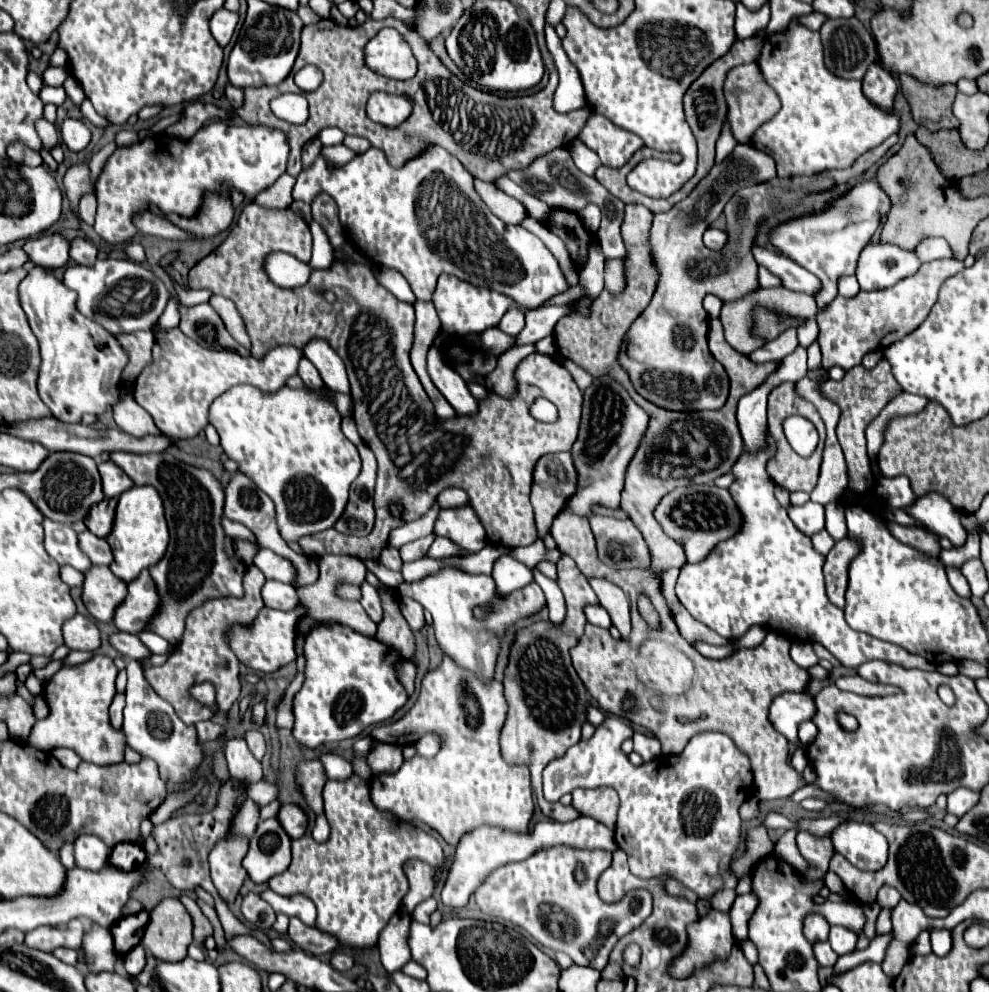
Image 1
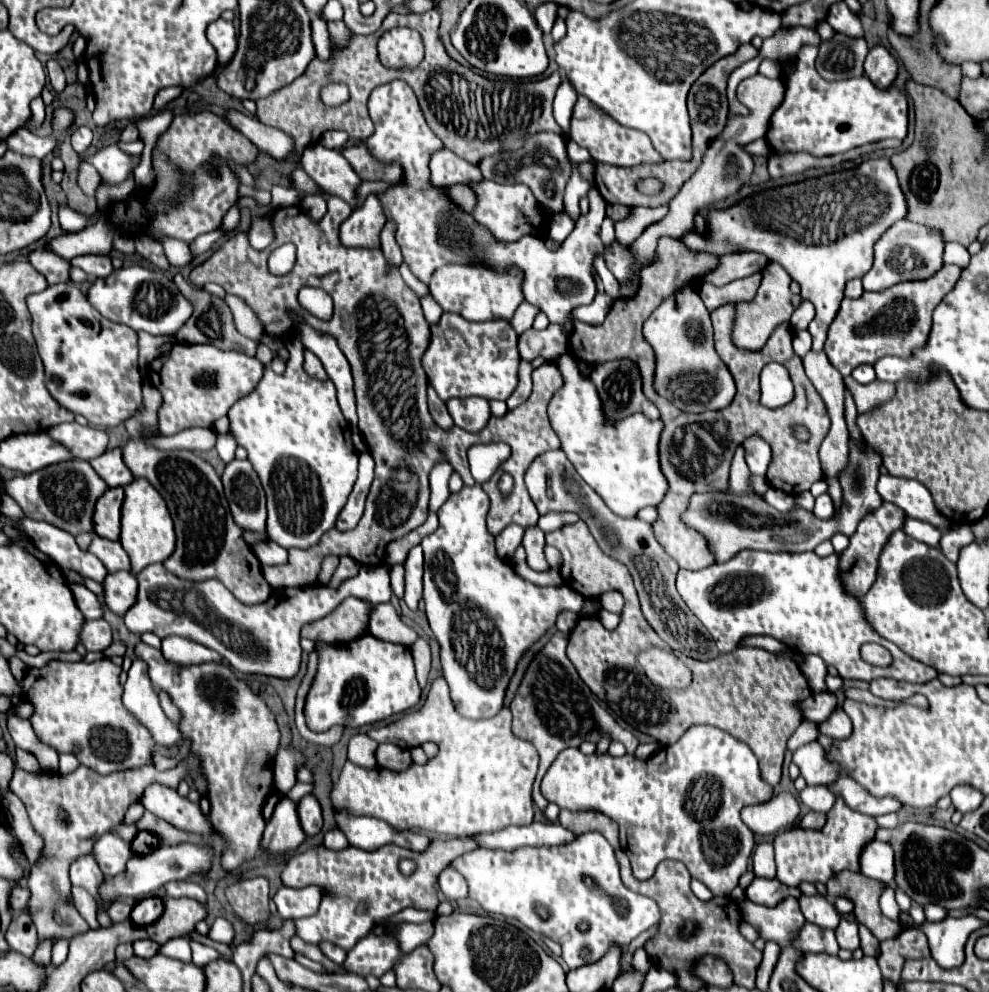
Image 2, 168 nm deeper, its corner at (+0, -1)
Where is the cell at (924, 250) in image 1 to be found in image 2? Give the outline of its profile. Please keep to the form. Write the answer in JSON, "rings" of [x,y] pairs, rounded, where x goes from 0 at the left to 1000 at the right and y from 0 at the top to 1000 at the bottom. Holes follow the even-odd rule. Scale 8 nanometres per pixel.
{"rings":[[[957,245],[954,249],[954,265],[965,265],[969,269],[977,269],[981,263],[981,257],[977,253],[977,249],[973,249],[971,245]]]}

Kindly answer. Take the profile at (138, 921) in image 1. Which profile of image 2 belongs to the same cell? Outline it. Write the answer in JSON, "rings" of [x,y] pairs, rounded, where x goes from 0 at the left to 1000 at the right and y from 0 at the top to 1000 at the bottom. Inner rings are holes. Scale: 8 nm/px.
{"rings":[[[150,904],[150,906],[144,906],[135,912],[131,926],[138,934],[148,934],[148,932],[154,932],[164,922],[164,918],[166,918],[164,906]]]}

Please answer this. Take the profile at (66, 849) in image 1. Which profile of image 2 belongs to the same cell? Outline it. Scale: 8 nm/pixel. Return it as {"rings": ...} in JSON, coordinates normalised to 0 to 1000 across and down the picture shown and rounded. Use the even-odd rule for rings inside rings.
{"rings":[[[83,862],[71,872],[71,888],[73,892],[85,894],[91,902],[99,904],[99,890],[103,890],[105,882],[93,862]]]}

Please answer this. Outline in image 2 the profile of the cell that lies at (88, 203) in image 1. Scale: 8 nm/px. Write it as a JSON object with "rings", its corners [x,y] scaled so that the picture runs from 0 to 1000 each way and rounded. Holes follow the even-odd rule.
{"rings":[[[81,164],[81,170],[79,170],[79,186],[85,193],[85,197],[97,199],[99,184],[103,184],[99,172],[91,164]]]}

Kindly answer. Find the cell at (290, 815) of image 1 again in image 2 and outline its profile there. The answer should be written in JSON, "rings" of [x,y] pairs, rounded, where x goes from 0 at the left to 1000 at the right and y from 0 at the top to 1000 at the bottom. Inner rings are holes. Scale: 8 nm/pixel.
{"rings":[[[309,801],[301,807],[301,826],[309,842],[320,842],[326,836],[326,818],[317,801]]]}

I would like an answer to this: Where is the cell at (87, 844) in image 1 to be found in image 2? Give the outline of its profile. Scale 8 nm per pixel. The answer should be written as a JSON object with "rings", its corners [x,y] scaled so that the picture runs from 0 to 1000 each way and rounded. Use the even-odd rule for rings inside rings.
{"rings":[[[113,840],[103,842],[103,846],[99,846],[93,856],[93,864],[101,872],[105,884],[115,884],[123,880],[131,862],[133,862],[131,850],[127,850],[123,844]]]}

